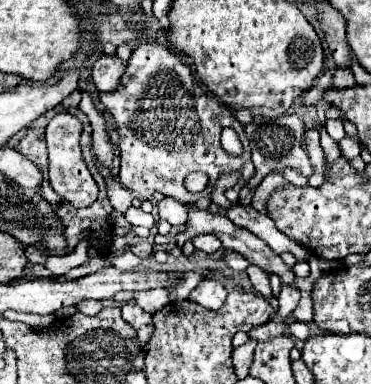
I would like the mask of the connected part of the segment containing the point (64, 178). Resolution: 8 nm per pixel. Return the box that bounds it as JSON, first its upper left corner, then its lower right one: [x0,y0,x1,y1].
[45,113,99,207]

